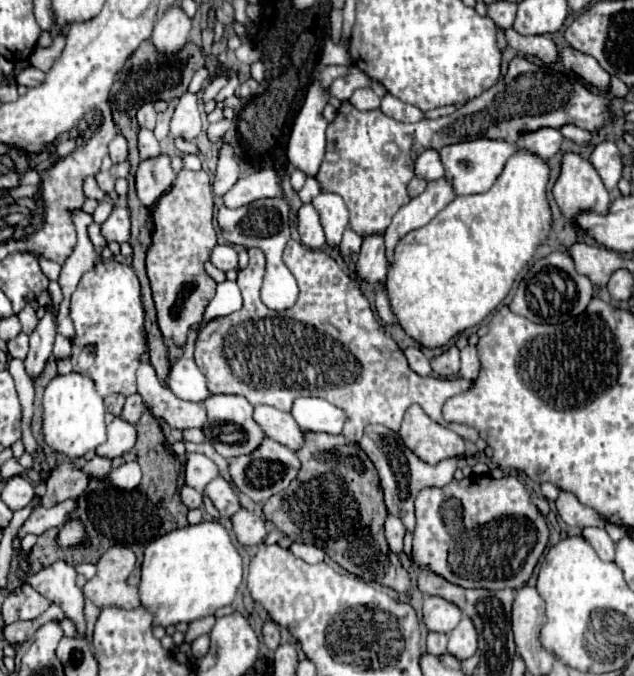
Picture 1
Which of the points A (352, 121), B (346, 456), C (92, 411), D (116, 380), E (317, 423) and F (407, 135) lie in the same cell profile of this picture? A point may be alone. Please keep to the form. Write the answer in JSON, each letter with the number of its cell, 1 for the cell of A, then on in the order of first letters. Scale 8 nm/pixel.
{"A":1,"B":2,"C":3,"D":4,"E":5,"F":1}

